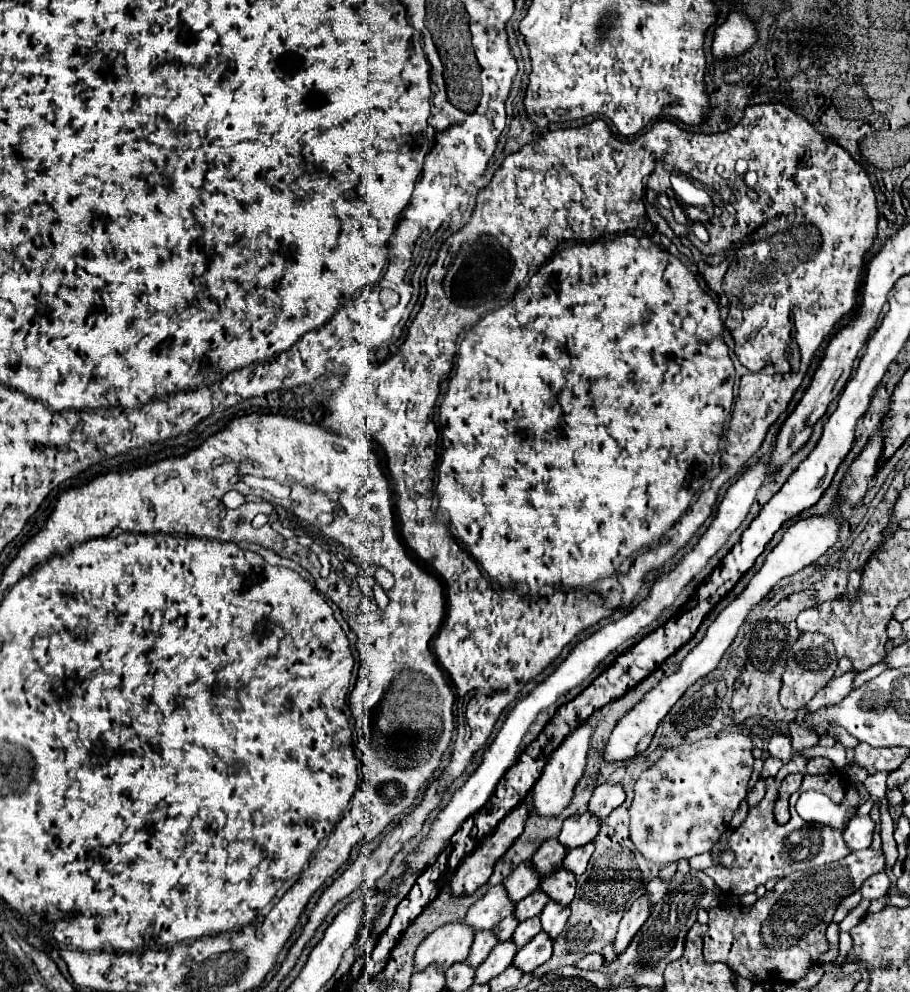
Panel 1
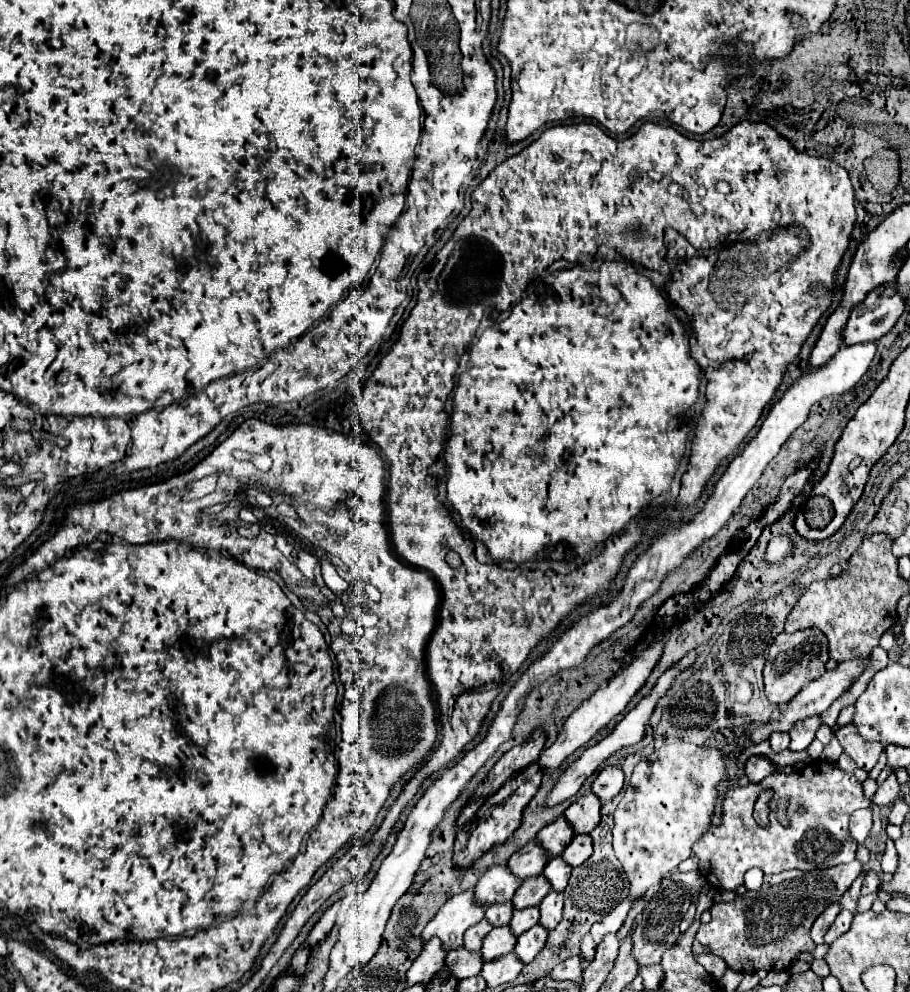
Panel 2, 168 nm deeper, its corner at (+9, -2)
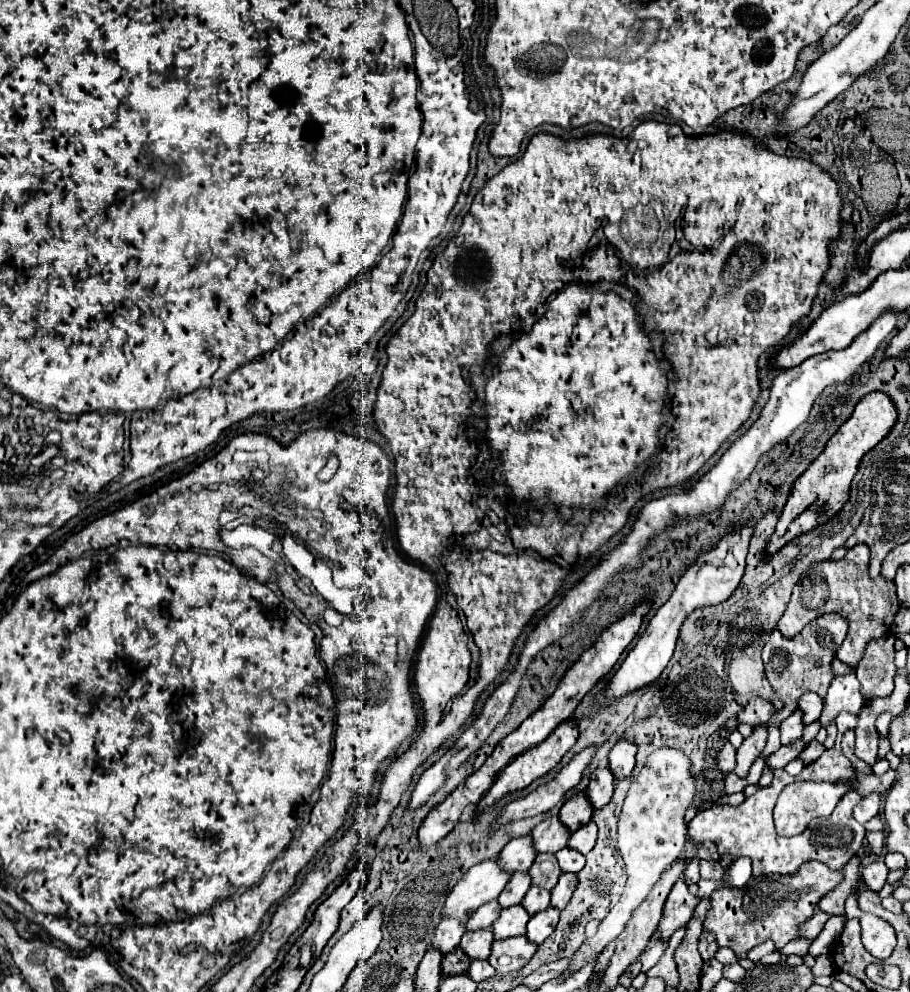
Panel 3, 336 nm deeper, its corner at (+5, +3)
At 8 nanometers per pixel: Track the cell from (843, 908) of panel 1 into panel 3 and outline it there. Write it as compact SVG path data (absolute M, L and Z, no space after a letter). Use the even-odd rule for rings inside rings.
M816 912L810 920L806 920L802 926L800 926L800 938L806 938L806 940L814 940L820 932L822 932L822 928L824 928L824 924L828 922L828 914L824 914L824 912Z

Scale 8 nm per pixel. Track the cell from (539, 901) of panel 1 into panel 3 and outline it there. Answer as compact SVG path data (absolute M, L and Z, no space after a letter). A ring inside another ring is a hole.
M538 854L532 868L528 870L530 876L532 876L532 884L534 886L540 886L540 888L546 888L546 890L552 890L552 886L558 882L558 876L560 876L560 866L558 866L558 860L554 854Z

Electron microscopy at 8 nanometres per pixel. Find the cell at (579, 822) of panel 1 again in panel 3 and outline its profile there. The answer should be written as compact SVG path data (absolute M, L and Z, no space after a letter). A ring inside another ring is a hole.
M596 768L590 774L590 784L588 784L588 800L594 808L602 808L610 802L614 792L614 776L610 774L608 768Z

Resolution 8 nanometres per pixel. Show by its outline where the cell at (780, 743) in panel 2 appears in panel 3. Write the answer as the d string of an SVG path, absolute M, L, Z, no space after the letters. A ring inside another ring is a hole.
M794 710L794 712L780 724L782 744L790 744L790 742L802 738L804 726L806 726L806 724L802 722L802 710Z

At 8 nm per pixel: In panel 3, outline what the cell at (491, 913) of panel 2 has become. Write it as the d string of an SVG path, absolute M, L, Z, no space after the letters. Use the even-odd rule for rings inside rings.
M516 872L510 882L506 884L506 888L502 890L502 894L498 896L498 902L502 908L508 908L508 906L514 906L514 904L520 904L524 894L528 892L530 888L530 874L528 872Z

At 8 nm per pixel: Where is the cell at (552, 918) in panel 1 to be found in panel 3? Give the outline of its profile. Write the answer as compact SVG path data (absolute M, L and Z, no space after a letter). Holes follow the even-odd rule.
M562 872L558 884L552 888L552 904L554 904L556 908L564 910L566 904L568 904L568 900L572 898L572 894L574 894L574 890L576 890L576 884L578 884L578 874Z

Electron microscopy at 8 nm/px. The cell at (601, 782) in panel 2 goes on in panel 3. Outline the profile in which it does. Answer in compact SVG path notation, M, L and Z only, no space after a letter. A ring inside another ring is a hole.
M620 740L610 752L610 770L616 778L626 778L634 770L634 756L636 756L636 744L630 740Z

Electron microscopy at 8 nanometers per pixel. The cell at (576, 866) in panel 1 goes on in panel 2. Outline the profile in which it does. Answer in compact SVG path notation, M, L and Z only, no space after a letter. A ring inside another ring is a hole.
M574 835L574 839L570 841L570 845L564 849L562 859L566 859L566 863L570 867L578 867L590 855L592 855L592 839L588 835Z

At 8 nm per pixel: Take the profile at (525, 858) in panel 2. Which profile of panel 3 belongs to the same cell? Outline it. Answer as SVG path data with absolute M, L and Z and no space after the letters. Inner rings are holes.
M550 816L548 820L540 822L534 830L534 846L538 852L558 852L562 848L568 846L570 840L570 830L566 830L566 826L562 826L558 816Z

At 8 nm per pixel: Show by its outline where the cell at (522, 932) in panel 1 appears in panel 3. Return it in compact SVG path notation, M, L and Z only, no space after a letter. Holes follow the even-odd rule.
M532 886L532 888L526 892L526 896L524 896L524 900L522 900L522 906L526 906L530 914L544 910L546 906L550 906L550 890Z

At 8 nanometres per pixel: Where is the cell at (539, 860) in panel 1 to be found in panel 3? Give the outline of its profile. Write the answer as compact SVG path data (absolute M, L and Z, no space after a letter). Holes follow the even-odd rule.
M578 792L574 794L572 798L568 798L564 802L564 806L560 808L560 820L564 826L568 826L572 832L578 830L582 824L590 822L592 818L592 804L588 802L586 794L584 792Z

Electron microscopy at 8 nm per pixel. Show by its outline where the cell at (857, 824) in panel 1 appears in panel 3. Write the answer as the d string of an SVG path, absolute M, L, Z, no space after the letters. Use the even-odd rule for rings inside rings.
M868 794L864 796L856 808L854 808L854 818L860 822L860 824L866 824L870 818L874 818L878 814L878 808L880 808L880 796L878 794Z

